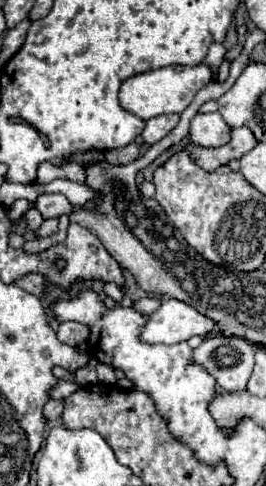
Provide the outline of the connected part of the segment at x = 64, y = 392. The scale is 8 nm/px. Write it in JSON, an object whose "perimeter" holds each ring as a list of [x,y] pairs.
{"perimeter":[[[59,381],[57,387],[51,391],[51,397],[55,397],[55,399],[65,399],[65,397],[73,395],[79,387],[81,387],[81,385],[75,383],[75,381]]]}

